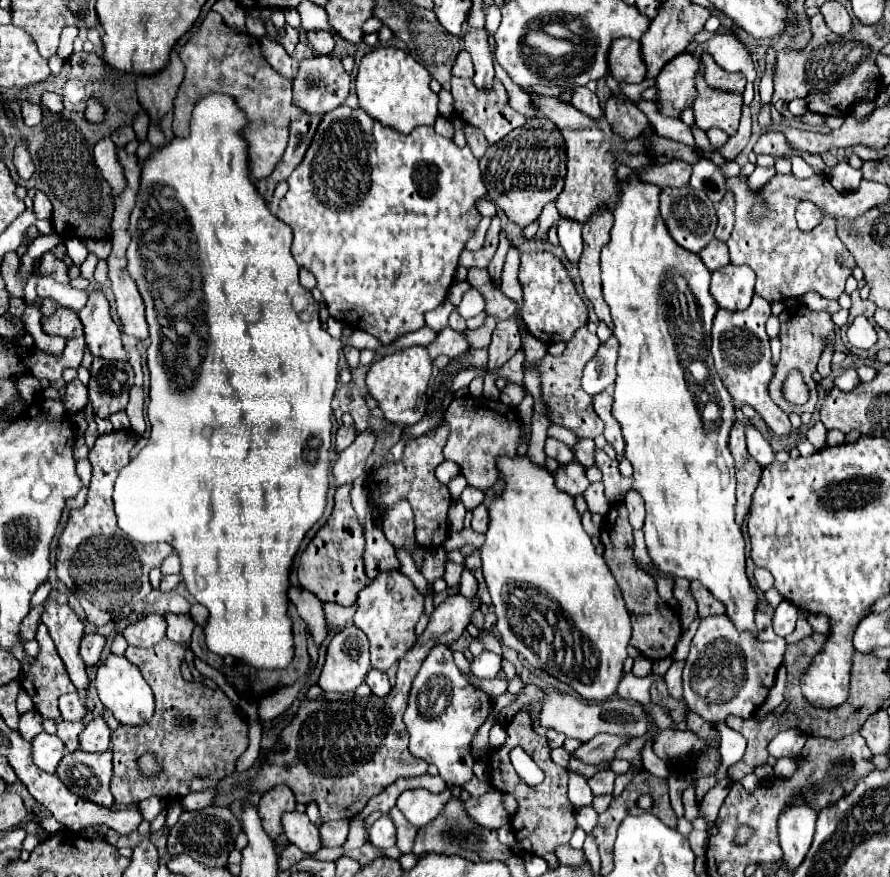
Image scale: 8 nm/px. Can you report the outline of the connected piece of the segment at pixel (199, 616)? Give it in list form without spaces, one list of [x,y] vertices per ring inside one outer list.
[[[192,604],[192,610],[190,610],[190,618],[194,620],[196,626],[204,626],[206,624],[206,618],[208,618],[208,610],[204,610],[202,604]]]

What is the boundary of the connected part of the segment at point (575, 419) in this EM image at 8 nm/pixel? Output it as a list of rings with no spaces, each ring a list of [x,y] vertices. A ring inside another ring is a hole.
[[[586,326],[578,328],[572,336],[572,340],[566,342],[566,348],[560,356],[550,356],[546,354],[544,360],[540,360],[540,364],[536,364],[536,370],[540,372],[540,394],[544,398],[544,404],[548,404],[548,416],[552,416],[554,424],[560,424],[568,430],[572,430],[576,436],[582,438],[596,438],[598,434],[602,434],[602,420],[596,416],[594,408],[592,408],[592,398],[582,390],[580,386],[580,378],[582,378],[582,370],[588,364],[588,360],[592,360],[592,356],[596,356],[600,348],[600,340],[596,334],[590,334],[586,330]]]

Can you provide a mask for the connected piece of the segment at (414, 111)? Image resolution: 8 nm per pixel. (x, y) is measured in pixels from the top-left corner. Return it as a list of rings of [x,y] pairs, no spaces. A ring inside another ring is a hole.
[[[376,46],[362,56],[356,76],[356,92],[360,108],[366,110],[380,124],[400,132],[410,134],[416,126],[432,126],[438,118],[438,94],[430,90],[430,74],[418,64],[410,54],[394,46]]]

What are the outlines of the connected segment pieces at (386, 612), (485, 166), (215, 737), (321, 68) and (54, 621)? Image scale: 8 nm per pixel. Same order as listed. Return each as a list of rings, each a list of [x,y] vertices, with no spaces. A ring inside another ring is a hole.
[[[382,572],[376,580],[372,580],[364,590],[358,592],[356,604],[358,610],[354,614],[354,626],[368,636],[372,668],[386,672],[414,646],[414,626],[424,612],[424,596],[402,572]]]
[[[546,116],[526,120],[524,128],[512,130],[504,140],[492,144],[480,158],[482,180],[492,202],[518,226],[532,224],[548,202],[554,202],[564,188],[566,148],[556,124]]]
[[[164,638],[160,644],[138,650],[128,646],[124,656],[136,664],[156,694],[156,710],[150,724],[140,728],[116,728],[112,732],[114,778],[112,794],[116,804],[138,804],[144,798],[158,796],[164,800],[178,800],[188,792],[214,788],[224,776],[232,774],[236,760],[248,748],[248,726],[236,714],[230,700],[220,688],[210,690],[196,682],[186,682],[180,674],[186,648]],[[146,752],[156,756],[162,766],[158,778],[146,778],[138,770],[138,758]]]
[[[336,56],[302,58],[298,72],[292,78],[292,104],[308,114],[326,114],[344,104],[350,90],[350,76]]]
[[[48,596],[44,602],[42,622],[50,630],[50,636],[58,648],[58,654],[70,674],[70,680],[80,690],[80,694],[84,694],[84,690],[88,688],[88,676],[86,676],[86,664],[78,654],[78,644],[84,636],[82,622],[78,620],[78,616],[70,606],[58,604],[54,596]]]

